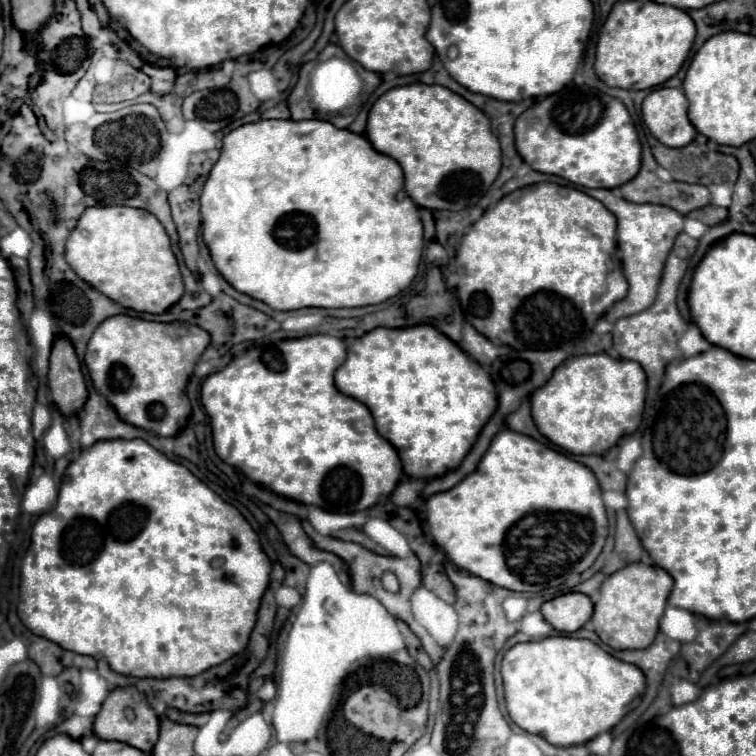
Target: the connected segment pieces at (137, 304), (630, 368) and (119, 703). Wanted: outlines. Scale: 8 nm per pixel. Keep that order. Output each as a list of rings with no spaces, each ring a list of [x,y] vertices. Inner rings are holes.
[[[89,207],[79,217],[77,227],[67,239],[65,259],[71,269],[97,291],[117,301],[123,307],[135,309],[139,313],[163,313],[175,305],[183,295],[183,281],[175,253],[171,251],[171,241],[165,233],[165,227],[149,211],[135,207]]]
[[[607,353],[579,355],[571,361],[561,363],[551,379],[531,395],[531,413],[537,423],[537,429],[557,447],[573,455],[603,455],[609,451],[623,435],[633,433],[643,419],[647,393],[647,377],[643,367],[637,361],[613,359]]]
[[[117,687],[103,701],[103,709],[95,717],[93,731],[95,731],[95,735],[99,739],[105,739],[105,741],[123,741],[123,743],[129,743],[129,745],[133,745],[133,747],[137,747],[141,751],[151,751],[153,745],[155,745],[155,741],[157,741],[157,737],[159,737],[159,717],[149,707],[147,697],[141,695],[135,687]],[[127,707],[131,707],[135,711],[135,719],[133,721],[129,721],[127,715],[125,715]]]

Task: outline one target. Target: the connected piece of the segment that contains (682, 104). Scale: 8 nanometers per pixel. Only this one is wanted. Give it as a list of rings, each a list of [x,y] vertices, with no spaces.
[[[661,87],[651,91],[643,101],[643,119],[649,131],[667,147],[689,145],[697,129],[687,117],[689,101],[681,89]]]

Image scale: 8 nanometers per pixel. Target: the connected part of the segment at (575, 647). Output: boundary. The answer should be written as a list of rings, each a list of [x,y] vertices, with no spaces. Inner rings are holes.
[[[565,635],[513,645],[503,657],[501,675],[505,685],[505,703],[513,723],[529,733],[541,735],[557,747],[587,743],[599,733],[611,731],[629,713],[631,703],[645,693],[645,675],[639,671],[639,667],[615,659],[611,653],[589,639],[575,639]]]

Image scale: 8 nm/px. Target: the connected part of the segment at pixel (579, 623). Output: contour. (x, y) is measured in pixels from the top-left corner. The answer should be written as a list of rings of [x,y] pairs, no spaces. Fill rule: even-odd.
[[[565,593],[541,605],[541,613],[547,623],[557,631],[573,633],[581,629],[593,615],[593,603],[583,593]]]

